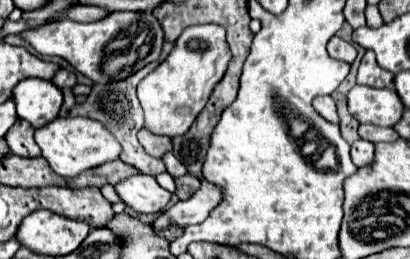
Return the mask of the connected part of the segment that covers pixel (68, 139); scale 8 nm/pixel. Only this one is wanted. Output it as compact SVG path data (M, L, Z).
M56 118L48 126L36 128L34 138L50 168L60 176L76 176L88 168L96 168L120 156L120 144L116 138L112 138L112 134L108 134L108 130L104 130L104 126L92 118Z

